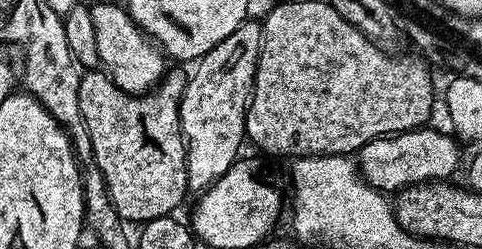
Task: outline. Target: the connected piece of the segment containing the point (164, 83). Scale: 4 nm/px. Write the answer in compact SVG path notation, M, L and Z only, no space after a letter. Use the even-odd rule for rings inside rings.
M87 69L82 74L82 79L80 80L80 116L84 120L86 131L92 144L92 153L94 154L93 165L104 176L104 184L108 188L110 202L123 223L130 224L130 222L138 222L137 224L145 224L157 218L165 218L173 215L175 213L174 209L188 197L188 191L186 189L186 140L182 137L182 125L180 124L180 116L178 115L178 102L182 99L182 93L186 87L186 80L187 75L185 73L181 74L180 71L171 69L153 90L144 94L129 94L121 90L110 79L109 74L103 72L101 69Z

